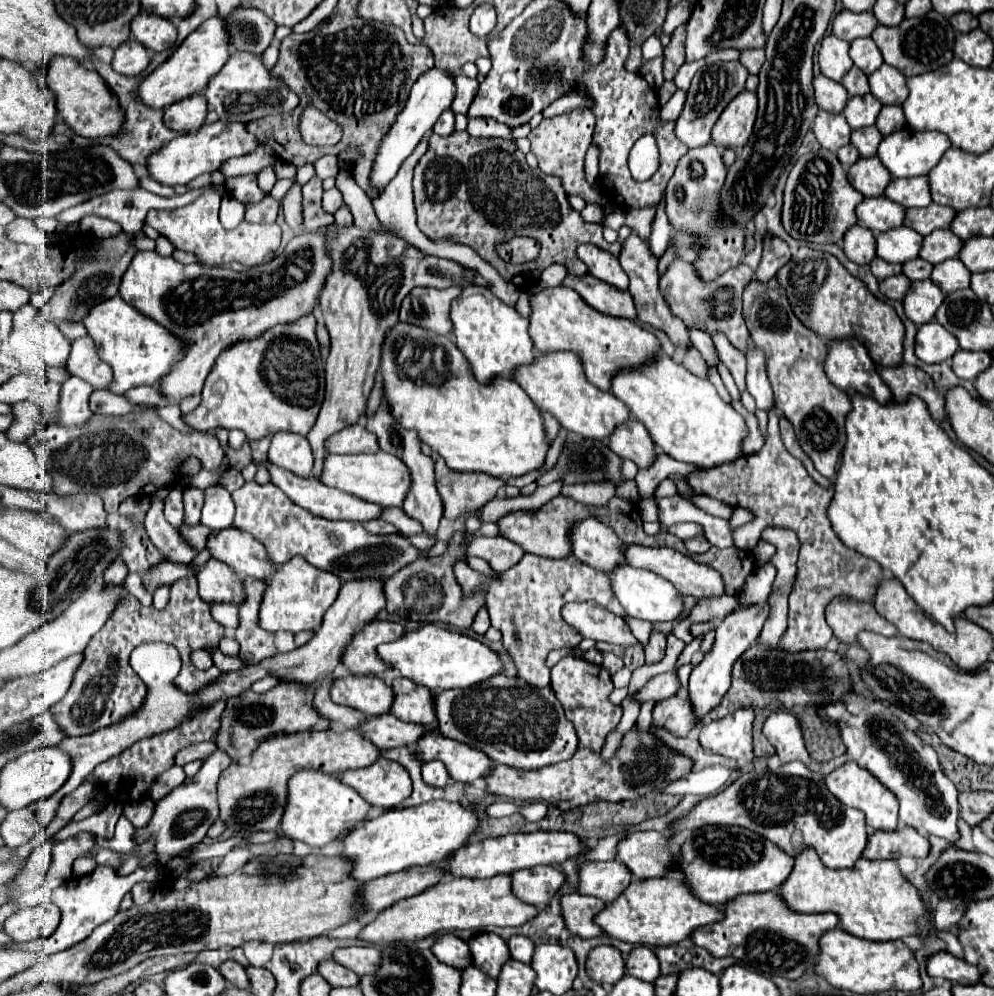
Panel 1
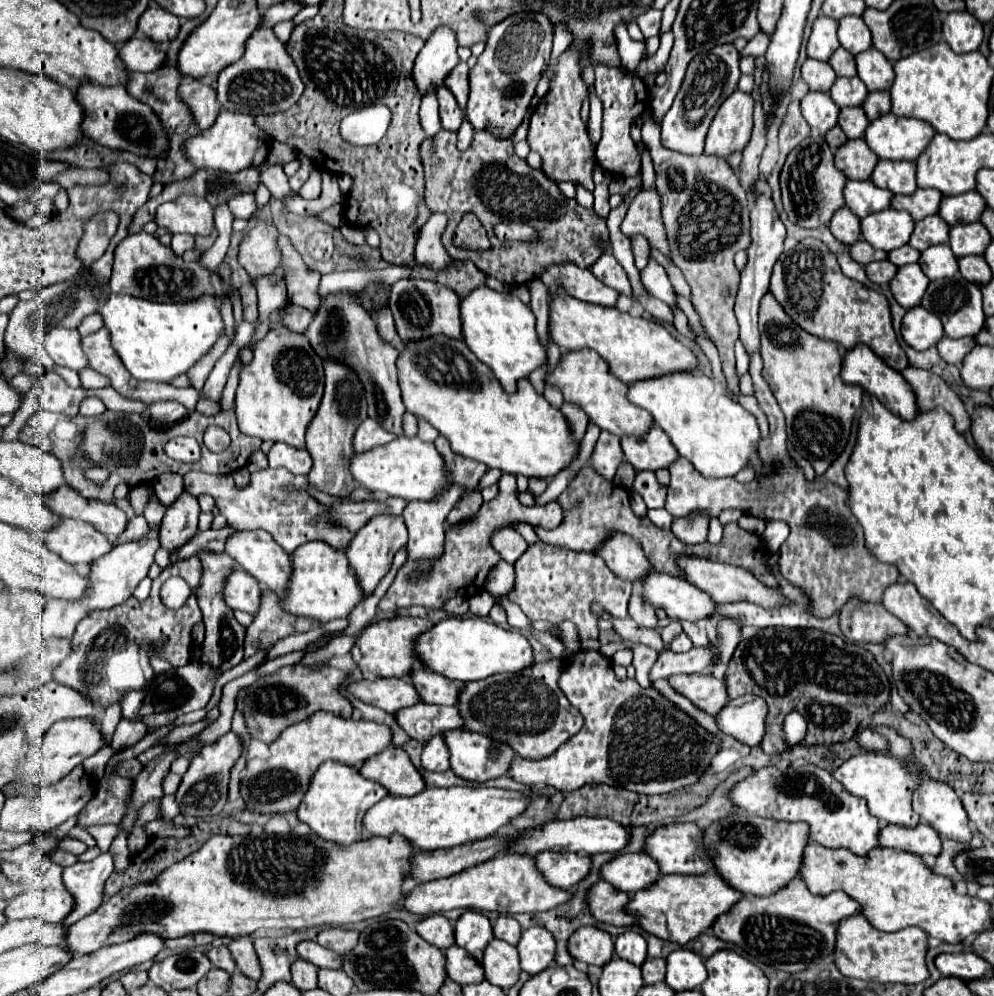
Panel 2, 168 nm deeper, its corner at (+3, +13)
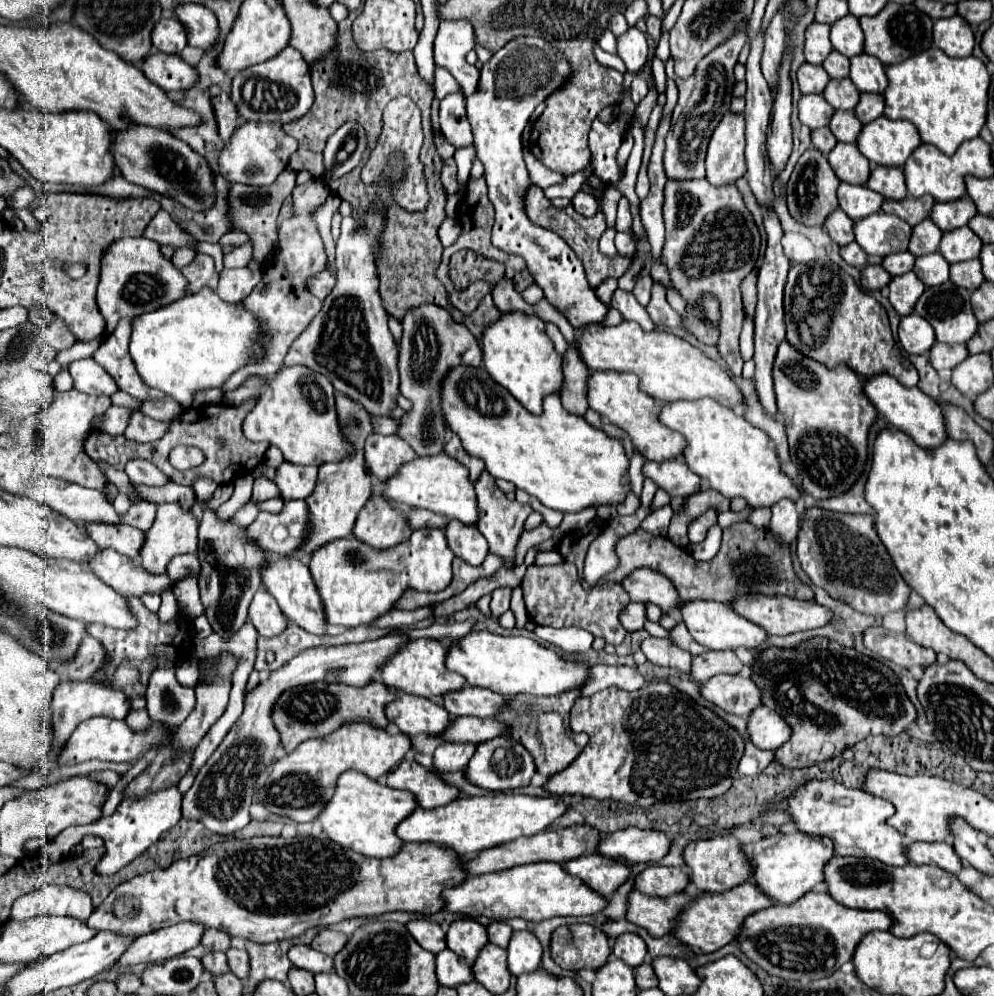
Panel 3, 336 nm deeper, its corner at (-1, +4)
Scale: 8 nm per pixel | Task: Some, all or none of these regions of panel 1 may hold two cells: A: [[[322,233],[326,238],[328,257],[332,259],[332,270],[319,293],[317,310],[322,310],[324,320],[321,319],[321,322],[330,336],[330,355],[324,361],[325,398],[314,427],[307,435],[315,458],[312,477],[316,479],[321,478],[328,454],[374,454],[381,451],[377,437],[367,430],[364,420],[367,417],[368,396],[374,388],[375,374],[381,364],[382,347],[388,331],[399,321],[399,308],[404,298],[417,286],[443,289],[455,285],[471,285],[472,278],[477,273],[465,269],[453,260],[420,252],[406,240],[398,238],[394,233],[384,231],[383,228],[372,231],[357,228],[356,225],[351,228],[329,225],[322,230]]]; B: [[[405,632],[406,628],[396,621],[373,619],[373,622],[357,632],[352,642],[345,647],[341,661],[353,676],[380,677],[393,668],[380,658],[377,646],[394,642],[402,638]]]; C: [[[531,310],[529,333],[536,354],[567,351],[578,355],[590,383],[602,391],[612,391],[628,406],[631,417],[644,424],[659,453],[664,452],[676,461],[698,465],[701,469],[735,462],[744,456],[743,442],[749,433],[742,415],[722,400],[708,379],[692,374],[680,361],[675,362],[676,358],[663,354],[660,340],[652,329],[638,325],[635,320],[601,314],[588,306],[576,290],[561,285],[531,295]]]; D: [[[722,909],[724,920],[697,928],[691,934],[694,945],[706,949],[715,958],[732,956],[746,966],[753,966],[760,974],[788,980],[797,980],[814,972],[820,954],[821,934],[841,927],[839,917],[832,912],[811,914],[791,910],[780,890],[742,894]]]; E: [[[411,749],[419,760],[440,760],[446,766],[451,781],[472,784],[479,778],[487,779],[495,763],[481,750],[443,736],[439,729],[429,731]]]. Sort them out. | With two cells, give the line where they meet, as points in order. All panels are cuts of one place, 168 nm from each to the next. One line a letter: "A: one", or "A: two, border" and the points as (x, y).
A: two, border (363, 422), (351, 423), (330, 436), (324, 442), (328, 453)
B: one
C: two, border (661, 352), (656, 359), (640, 367), (622, 369), (611, 380), (611, 390)
D: one
E: one

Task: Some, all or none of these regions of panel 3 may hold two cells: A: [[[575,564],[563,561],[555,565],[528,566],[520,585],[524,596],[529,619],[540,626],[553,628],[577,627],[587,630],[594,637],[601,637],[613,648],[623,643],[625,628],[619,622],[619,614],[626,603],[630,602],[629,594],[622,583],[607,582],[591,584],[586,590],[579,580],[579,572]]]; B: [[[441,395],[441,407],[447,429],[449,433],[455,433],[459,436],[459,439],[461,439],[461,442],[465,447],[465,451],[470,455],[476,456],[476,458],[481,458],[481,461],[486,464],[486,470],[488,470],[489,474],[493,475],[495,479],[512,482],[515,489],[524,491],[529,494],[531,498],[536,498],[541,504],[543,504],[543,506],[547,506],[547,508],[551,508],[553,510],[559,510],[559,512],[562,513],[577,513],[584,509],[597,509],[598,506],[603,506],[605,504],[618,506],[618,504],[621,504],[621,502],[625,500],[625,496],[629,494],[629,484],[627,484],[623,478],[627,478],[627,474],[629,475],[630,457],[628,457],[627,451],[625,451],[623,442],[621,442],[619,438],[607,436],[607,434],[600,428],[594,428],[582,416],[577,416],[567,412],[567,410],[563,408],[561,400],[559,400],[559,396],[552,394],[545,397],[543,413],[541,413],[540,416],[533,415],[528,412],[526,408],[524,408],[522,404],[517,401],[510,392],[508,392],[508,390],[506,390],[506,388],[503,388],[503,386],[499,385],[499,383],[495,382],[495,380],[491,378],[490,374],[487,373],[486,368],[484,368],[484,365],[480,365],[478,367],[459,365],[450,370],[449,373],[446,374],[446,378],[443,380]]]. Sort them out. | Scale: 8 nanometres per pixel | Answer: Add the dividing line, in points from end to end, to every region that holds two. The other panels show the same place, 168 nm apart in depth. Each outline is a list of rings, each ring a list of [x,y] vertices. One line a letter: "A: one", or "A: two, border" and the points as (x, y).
A: one
B: one

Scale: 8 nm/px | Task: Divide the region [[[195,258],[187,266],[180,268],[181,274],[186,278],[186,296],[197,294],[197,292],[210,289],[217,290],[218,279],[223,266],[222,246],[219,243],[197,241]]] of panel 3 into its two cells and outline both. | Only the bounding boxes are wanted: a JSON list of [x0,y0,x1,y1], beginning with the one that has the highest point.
[[193,240,225,276],[180,253,218,296]]

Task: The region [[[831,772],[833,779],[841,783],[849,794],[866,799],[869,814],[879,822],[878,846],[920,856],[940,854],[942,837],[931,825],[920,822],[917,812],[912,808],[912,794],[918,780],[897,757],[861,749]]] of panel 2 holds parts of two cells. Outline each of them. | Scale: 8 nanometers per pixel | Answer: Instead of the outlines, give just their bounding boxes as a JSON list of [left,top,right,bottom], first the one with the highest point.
[[831,749,920,828],[878,822,942,855]]

